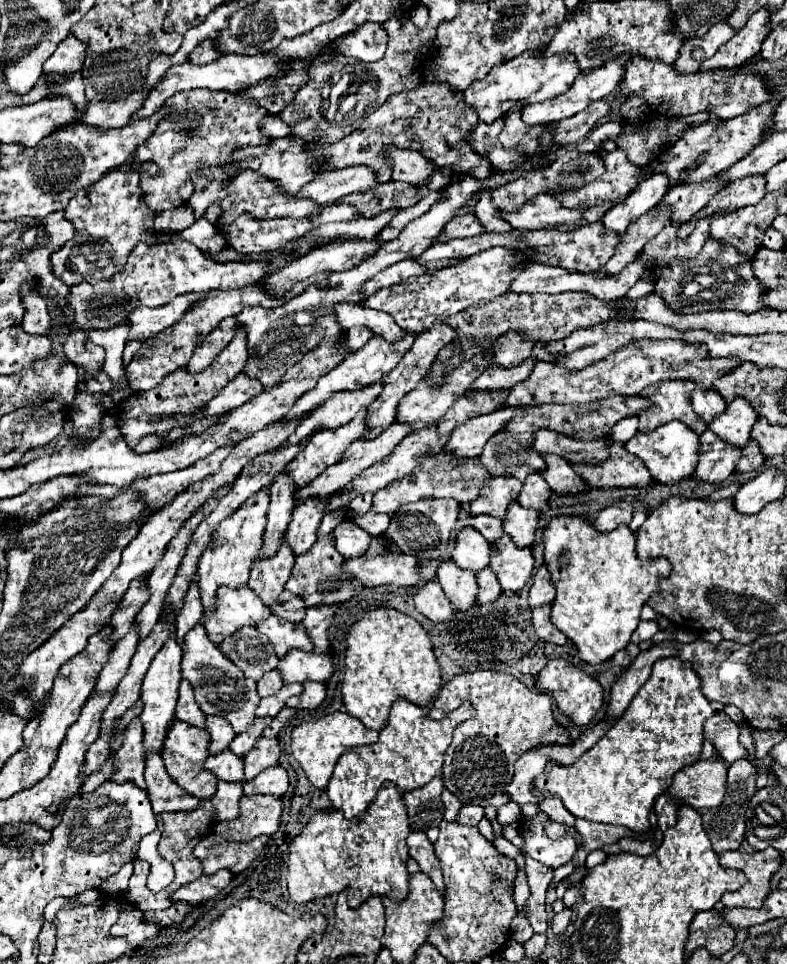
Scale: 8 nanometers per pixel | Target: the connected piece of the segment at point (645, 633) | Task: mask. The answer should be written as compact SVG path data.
M657 620L641 622L641 624L635 628L635 634L631 636L631 642L639 644L639 642L643 642L643 640L649 640L655 632L659 632L659 622L657 622Z

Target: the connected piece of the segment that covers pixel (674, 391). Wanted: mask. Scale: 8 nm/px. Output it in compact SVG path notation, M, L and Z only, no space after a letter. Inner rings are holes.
M661 380L653 386L647 386L639 392L639 396L649 398L651 406L639 412L639 430L653 430L659 424L667 424L671 420L679 420L701 434L707 426L703 418L699 418L691 410L691 390L695 382L691 380Z

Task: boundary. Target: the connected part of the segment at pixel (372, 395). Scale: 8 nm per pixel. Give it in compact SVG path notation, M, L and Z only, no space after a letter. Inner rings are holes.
M375 382L371 386L365 386L363 390L351 390L343 394L333 394L319 410L315 410L307 422L299 424L299 428L289 436L289 444L301 442L305 436L311 436L313 432L319 432L323 428L337 428L341 424L347 424L349 420L355 418L355 414L363 408L369 406L383 390L383 382Z

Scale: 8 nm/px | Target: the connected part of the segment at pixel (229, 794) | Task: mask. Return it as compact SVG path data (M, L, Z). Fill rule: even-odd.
M219 780L217 792L211 798L217 820L235 820L239 816L239 800L243 796L241 782L223 782Z

